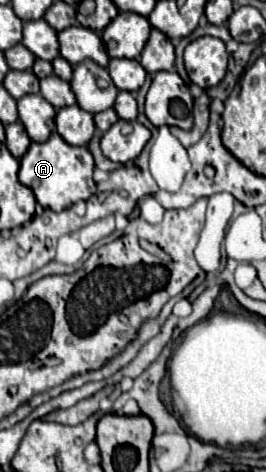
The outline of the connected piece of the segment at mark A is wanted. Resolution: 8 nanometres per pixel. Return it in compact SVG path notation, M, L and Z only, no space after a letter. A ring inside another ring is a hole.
M51 133L51 137L45 143L31 143L29 151L21 157L19 183L29 187L43 207L63 211L75 201L89 199L93 195L93 155L87 147L73 147L65 143L61 135Z

